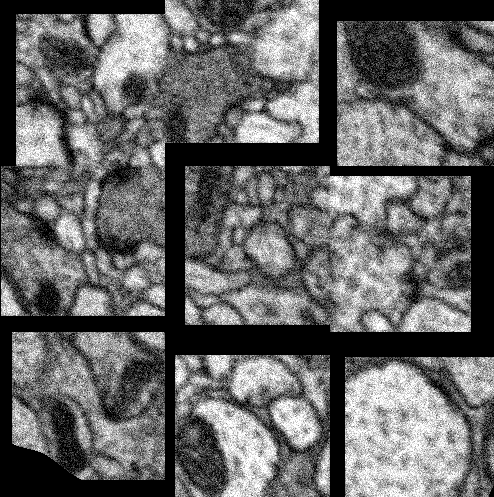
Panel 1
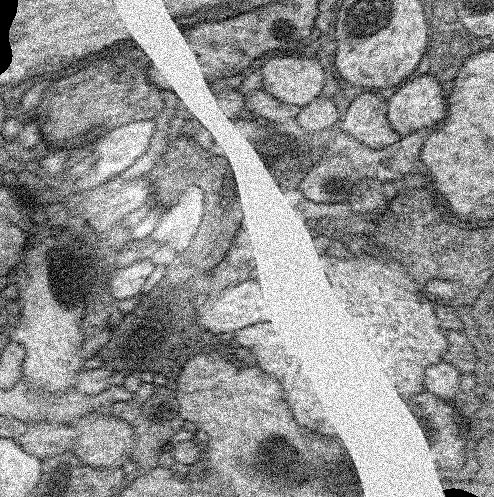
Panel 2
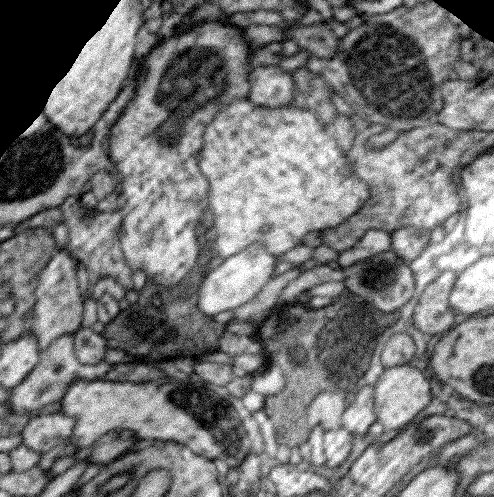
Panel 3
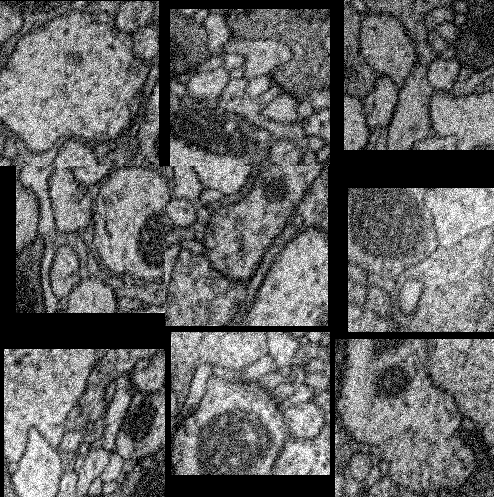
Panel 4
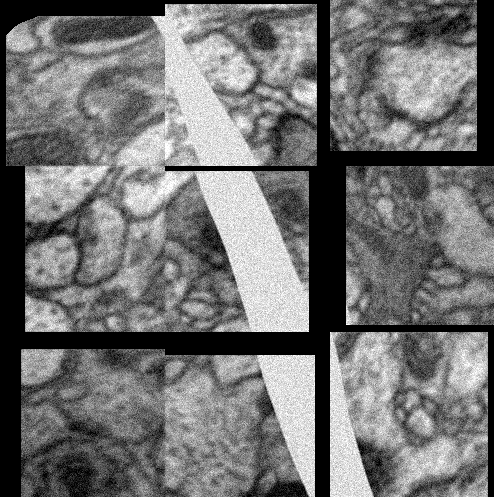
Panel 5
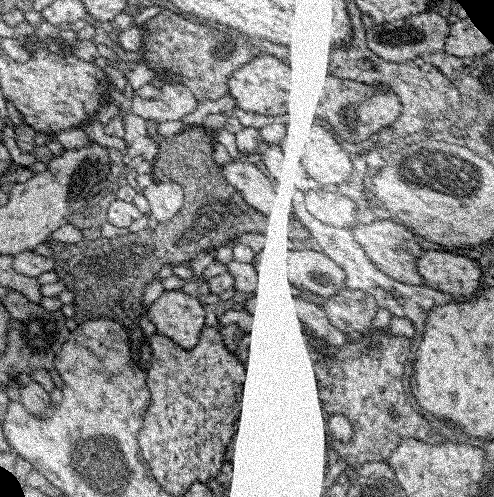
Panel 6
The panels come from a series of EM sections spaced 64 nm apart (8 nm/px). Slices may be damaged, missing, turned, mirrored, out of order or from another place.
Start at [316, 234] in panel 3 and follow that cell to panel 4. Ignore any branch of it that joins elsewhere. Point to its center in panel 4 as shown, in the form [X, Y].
[74, 421]

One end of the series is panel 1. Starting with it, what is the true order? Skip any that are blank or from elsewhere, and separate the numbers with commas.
1, 5, 6, 2, 4, 3

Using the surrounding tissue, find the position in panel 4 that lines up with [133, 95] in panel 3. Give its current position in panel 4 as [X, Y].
[346, 363]

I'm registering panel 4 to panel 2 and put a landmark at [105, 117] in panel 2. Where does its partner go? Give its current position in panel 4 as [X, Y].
[180, 291]

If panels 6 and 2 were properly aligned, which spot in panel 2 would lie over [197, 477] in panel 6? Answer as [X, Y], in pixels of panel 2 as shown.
[428, 366]

